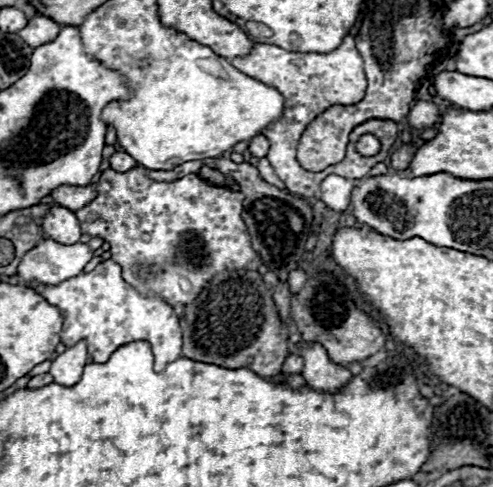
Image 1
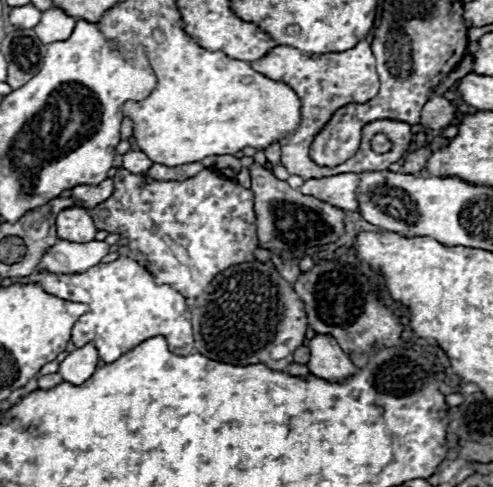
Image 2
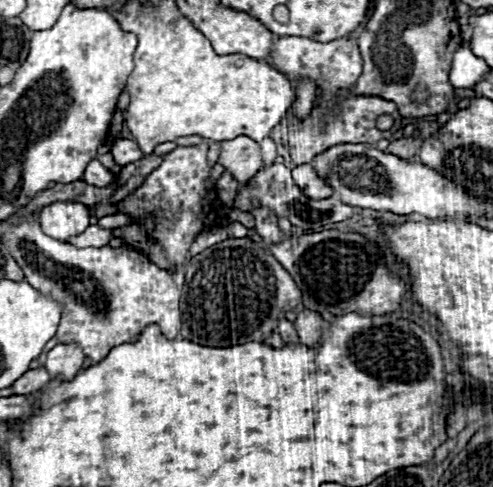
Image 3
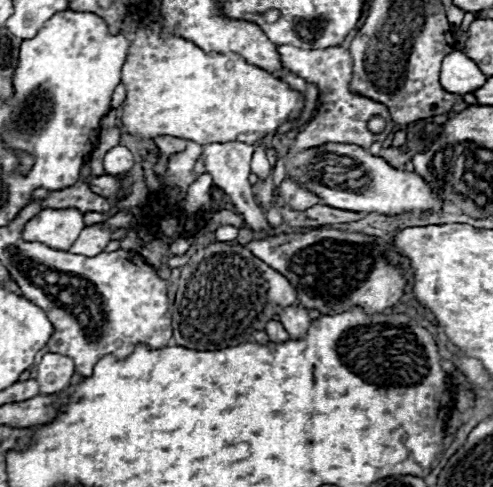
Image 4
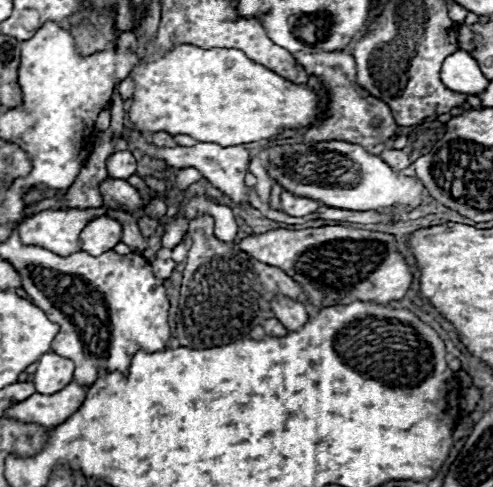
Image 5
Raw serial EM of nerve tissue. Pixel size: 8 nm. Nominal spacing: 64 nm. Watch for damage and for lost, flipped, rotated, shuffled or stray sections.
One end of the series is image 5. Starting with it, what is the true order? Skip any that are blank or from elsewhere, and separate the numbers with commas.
5, 4, 3, 2, 1

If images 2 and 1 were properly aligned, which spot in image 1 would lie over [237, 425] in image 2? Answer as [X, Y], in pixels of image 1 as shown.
[226, 426]

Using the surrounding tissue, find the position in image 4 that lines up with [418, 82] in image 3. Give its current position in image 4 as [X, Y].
[407, 85]

